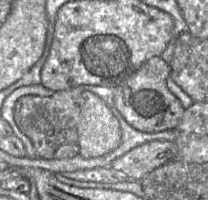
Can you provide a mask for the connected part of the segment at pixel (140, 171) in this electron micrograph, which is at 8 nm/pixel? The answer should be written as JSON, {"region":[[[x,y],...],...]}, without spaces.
{"region":[[[151,141],[133,148],[112,162],[110,167],[128,180],[141,181],[156,168],[175,159],[176,146],[169,141]]]}

